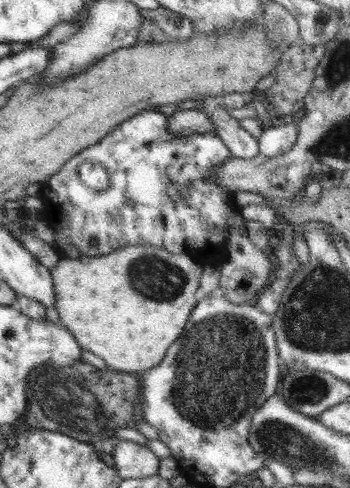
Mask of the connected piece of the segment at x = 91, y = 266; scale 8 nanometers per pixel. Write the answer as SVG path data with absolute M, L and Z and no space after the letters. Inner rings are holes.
M153 245L129 246L96 257L63 257L51 268L56 295L55 309L60 324L74 335L82 348L106 362L108 369L136 372L139 375L160 364L168 346L185 330L190 313L198 302L197 288L202 271L202 266L190 256L172 254Z

